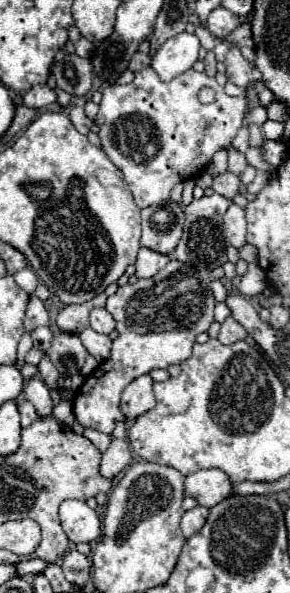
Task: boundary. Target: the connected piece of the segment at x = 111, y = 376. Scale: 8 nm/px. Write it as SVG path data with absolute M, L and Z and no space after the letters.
M170 260L166 268L162 268L156 276L148 280L138 280L134 284L120 286L114 296L108 298L106 310L114 316L116 320L116 332L118 338L112 344L112 354L106 362L102 362L90 376L84 380L82 388L74 396L74 412L76 420L84 428L96 428L104 434L112 434L114 422L124 420L120 414L120 392L138 376L148 374L150 370L156 368L168 368L170 364L180 364L192 356L192 346L196 342L196 336L200 332L206 332L208 326L214 322L214 294L210 286L198 278L196 270L190 268L188 264L182 264L178 260Z

